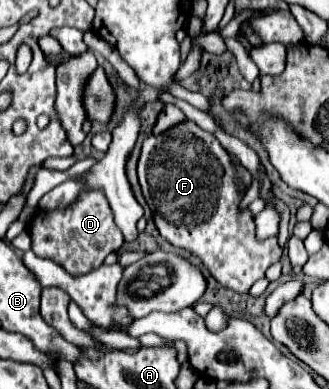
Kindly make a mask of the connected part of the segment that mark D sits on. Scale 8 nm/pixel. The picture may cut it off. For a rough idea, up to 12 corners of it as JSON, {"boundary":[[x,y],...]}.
{"boundary":[[102,191],[38,209],[32,251],[70,275],[124,243]]}

